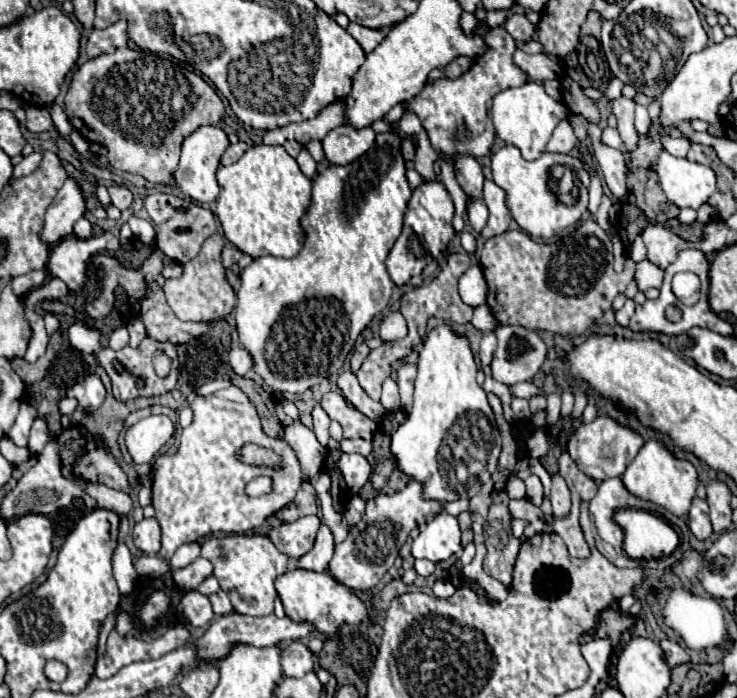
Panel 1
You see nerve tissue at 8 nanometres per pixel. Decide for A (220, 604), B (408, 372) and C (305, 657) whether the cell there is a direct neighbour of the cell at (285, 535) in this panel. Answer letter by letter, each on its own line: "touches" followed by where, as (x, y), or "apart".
A: apart
B: apart
C: apart

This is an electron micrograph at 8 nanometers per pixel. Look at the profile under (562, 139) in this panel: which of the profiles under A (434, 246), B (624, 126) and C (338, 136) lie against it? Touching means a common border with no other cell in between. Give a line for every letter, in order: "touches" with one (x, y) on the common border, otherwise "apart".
A: apart
B: apart
C: apart

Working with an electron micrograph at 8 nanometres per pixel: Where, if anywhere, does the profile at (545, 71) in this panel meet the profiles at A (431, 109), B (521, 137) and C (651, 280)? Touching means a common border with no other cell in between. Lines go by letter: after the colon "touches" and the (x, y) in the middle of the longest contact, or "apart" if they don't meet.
A: touches (518, 66)
B: touches (535, 82)
C: apart

